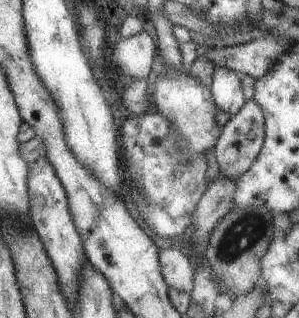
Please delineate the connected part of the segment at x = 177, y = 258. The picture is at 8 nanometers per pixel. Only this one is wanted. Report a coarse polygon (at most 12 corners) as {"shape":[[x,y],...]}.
{"shape":[[176,249],[160,251],[165,282],[190,294],[194,266]]}

